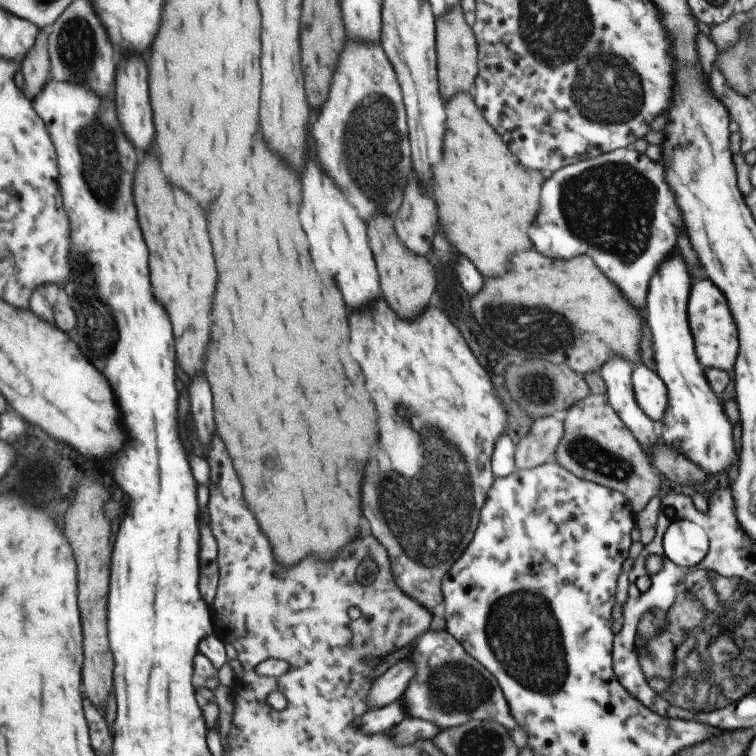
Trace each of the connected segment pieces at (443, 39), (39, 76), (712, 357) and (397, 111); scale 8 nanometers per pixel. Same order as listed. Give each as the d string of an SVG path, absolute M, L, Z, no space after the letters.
M453 7L447 14L436 18L437 72L441 72L440 95L445 96L445 100L463 91L472 92L474 88L475 74L479 74L479 60L475 52L476 38L473 38L471 29L465 24L459 7Z
M41 29L36 43L23 60L22 74L26 78L26 90L30 98L35 98L43 90L43 87L51 79L52 64L48 45L49 33Z
M701 280L693 284L687 305L688 324L700 363L705 365L705 368L719 368L729 372L733 368L733 360L737 354L737 334L723 294L709 280Z
M345 37L345 43L337 60L337 68L333 72L329 91L329 104L325 104L321 118L315 126L315 142L317 142L317 152L319 152L319 160L325 166L325 170L329 172L329 176L339 184L339 188L343 190L343 196L347 196L349 200L353 200L353 206L357 208L357 212L361 212L361 217L372 218L373 215L384 215L394 217L395 212L399 210L401 202L403 202L403 192L407 186L408 172L411 171L411 158L409 158L409 142L407 142L408 127L407 113L404 111L403 93L400 91L399 79L396 76L395 69L392 67L391 61L388 59L386 52L381 50L379 44L367 44L361 41L354 41Z

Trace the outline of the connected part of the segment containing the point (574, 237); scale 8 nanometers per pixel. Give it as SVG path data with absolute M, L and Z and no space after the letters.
M630 147L580 160L547 174L541 187L541 210L538 210L541 216L537 216L537 224L529 228L533 248L555 260L569 260L579 255L591 257L627 302L644 312L648 280L659 262L667 259L667 254L673 250L673 236L683 230L663 170L665 166L660 161L649 160L644 153L639 154Z

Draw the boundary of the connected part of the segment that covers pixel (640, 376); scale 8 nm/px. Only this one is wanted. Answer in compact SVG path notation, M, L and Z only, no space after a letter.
M639 364L630 374L630 383L640 411L656 425L659 424L667 404L667 389L663 381L655 374L655 371Z

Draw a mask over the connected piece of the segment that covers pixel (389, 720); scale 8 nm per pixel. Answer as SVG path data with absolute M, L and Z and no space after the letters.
M399 700L380 709L364 710L360 718L356 720L355 726L359 732L369 735L385 733L401 722L403 717L405 717L405 710Z

